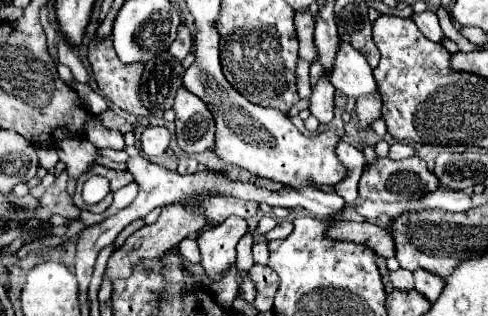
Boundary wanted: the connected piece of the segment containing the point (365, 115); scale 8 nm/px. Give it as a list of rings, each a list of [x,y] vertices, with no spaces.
[[[361,96],[355,102],[357,112],[357,130],[367,130],[375,120],[381,118],[381,98],[379,96]]]

